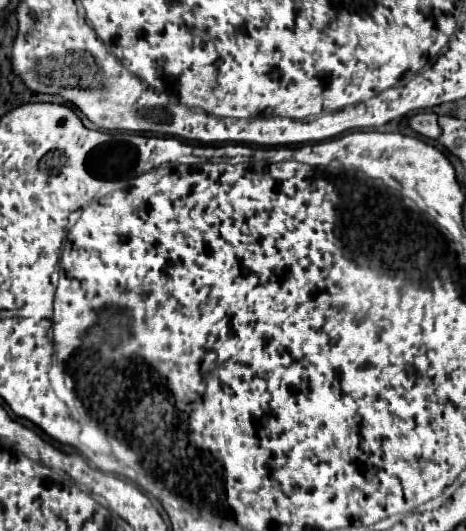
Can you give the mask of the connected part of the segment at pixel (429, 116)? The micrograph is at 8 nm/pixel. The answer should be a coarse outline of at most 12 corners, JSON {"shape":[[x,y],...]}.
{"shape":[[435,113],[409,117],[419,135],[437,139],[441,133]]}

